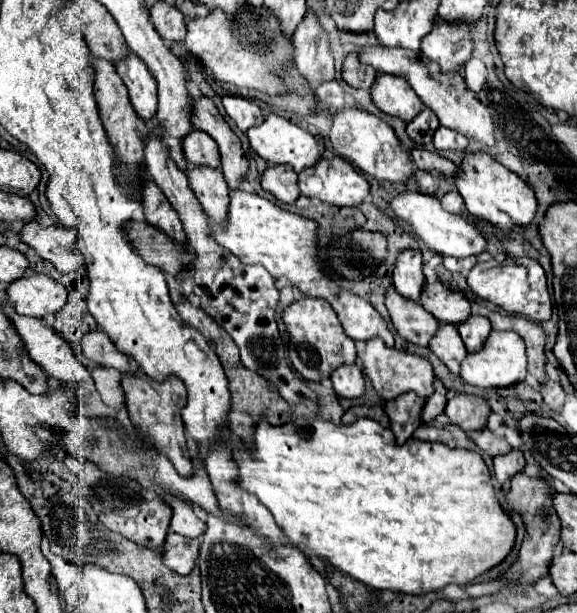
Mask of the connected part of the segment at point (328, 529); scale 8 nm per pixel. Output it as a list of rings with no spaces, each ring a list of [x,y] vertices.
[[[294,418],[292,422],[282,424],[282,426],[270,426],[266,420],[262,420],[256,428],[254,440],[256,440],[254,452],[248,452],[246,448],[240,448],[238,442],[230,440],[230,446],[234,448],[234,458],[240,468],[242,488],[246,488],[248,492],[258,496],[258,500],[272,512],[276,524],[284,530],[288,540],[294,546],[300,546],[306,556],[320,556],[320,558],[328,560],[332,566],[336,566],[338,570],[350,574],[352,578],[356,578],[358,582],[364,582],[370,588],[394,590],[394,592],[402,592],[402,594],[426,594],[426,592],[440,592],[444,586],[448,586],[452,582],[466,586],[468,582],[472,582],[480,574],[484,574],[490,568],[494,568],[496,564],[500,564],[514,548],[516,524],[510,520],[510,516],[500,506],[500,502],[494,494],[490,470],[478,452],[450,448],[448,444],[442,444],[442,442],[422,442],[422,440],[414,440],[414,444],[412,444],[414,452],[410,452],[408,444],[398,446],[392,430],[380,426],[372,418],[360,418],[350,426],[334,426],[322,418],[316,418],[316,420]]]

